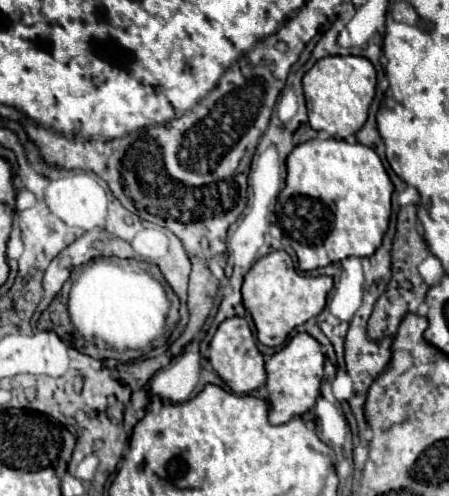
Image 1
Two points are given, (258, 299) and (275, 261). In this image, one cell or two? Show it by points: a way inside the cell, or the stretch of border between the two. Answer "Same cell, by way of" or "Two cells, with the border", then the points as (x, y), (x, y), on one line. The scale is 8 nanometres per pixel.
Same cell, by way of (264, 293)

